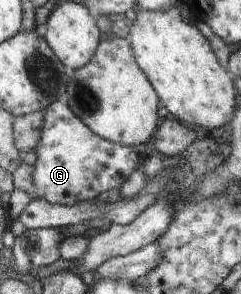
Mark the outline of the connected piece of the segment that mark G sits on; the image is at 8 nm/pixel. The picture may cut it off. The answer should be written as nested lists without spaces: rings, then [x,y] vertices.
[[[60,101],[45,109],[45,122],[36,148],[35,185],[39,198],[59,205],[94,200],[98,194],[118,188],[129,180],[146,158],[145,146],[126,146],[103,139]]]

